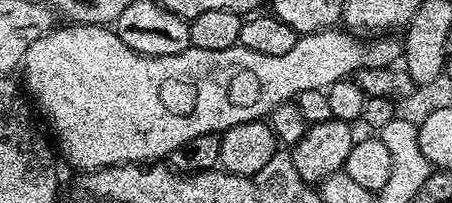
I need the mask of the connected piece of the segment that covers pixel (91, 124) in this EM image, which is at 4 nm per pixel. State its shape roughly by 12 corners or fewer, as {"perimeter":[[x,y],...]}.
{"perimeter":[[101,24],[20,68],[87,173],[161,161],[403,59],[338,26],[288,54],[142,56]]}

